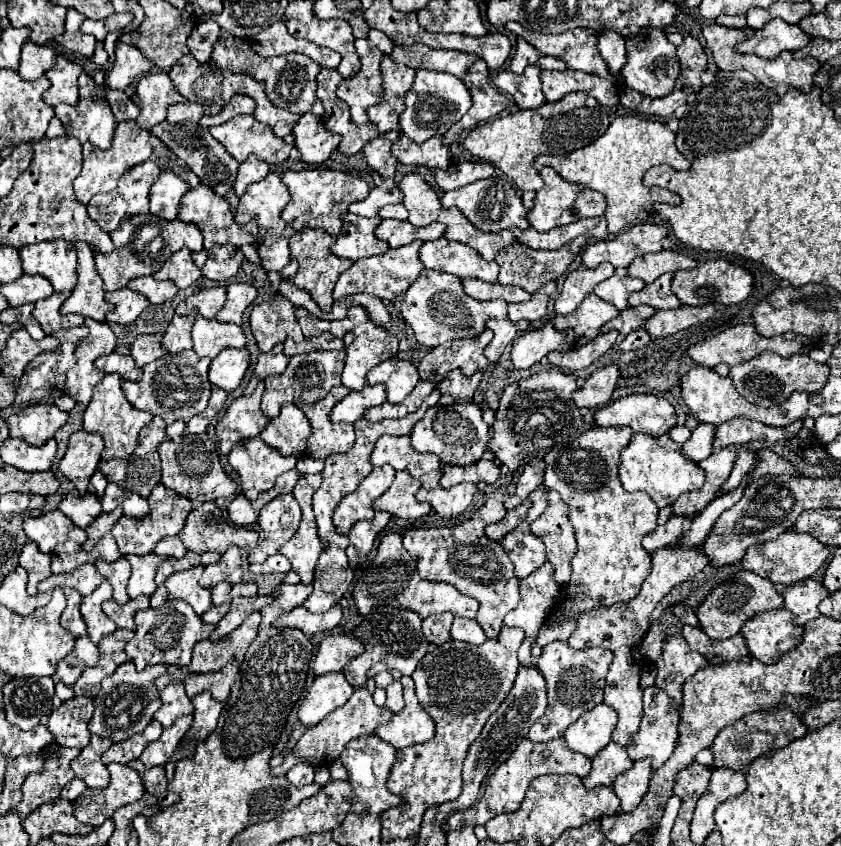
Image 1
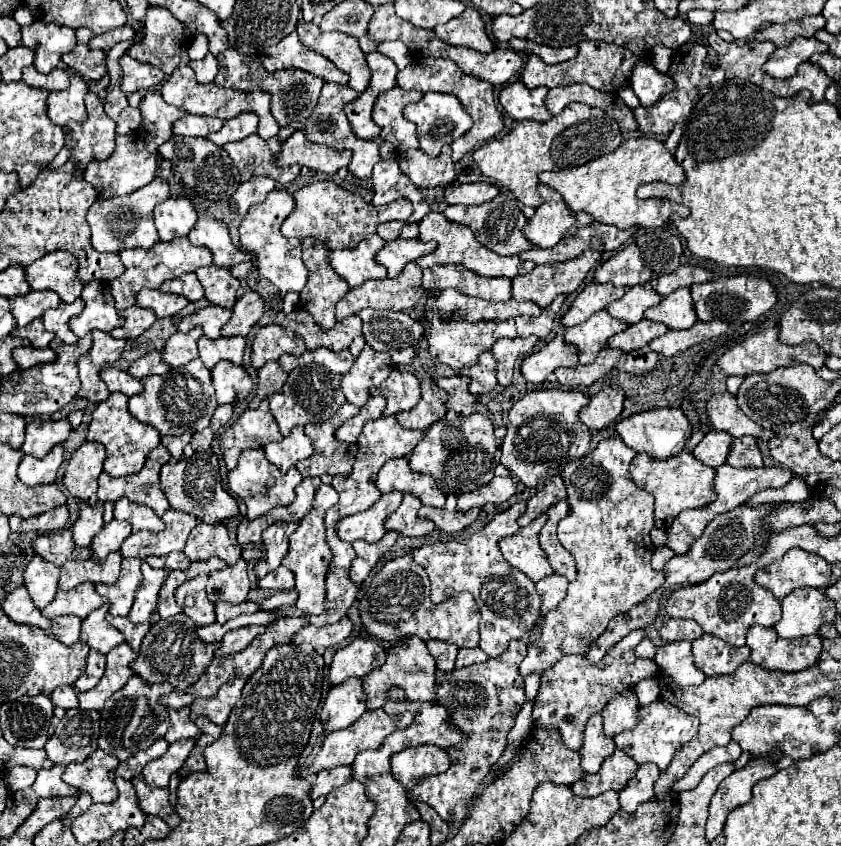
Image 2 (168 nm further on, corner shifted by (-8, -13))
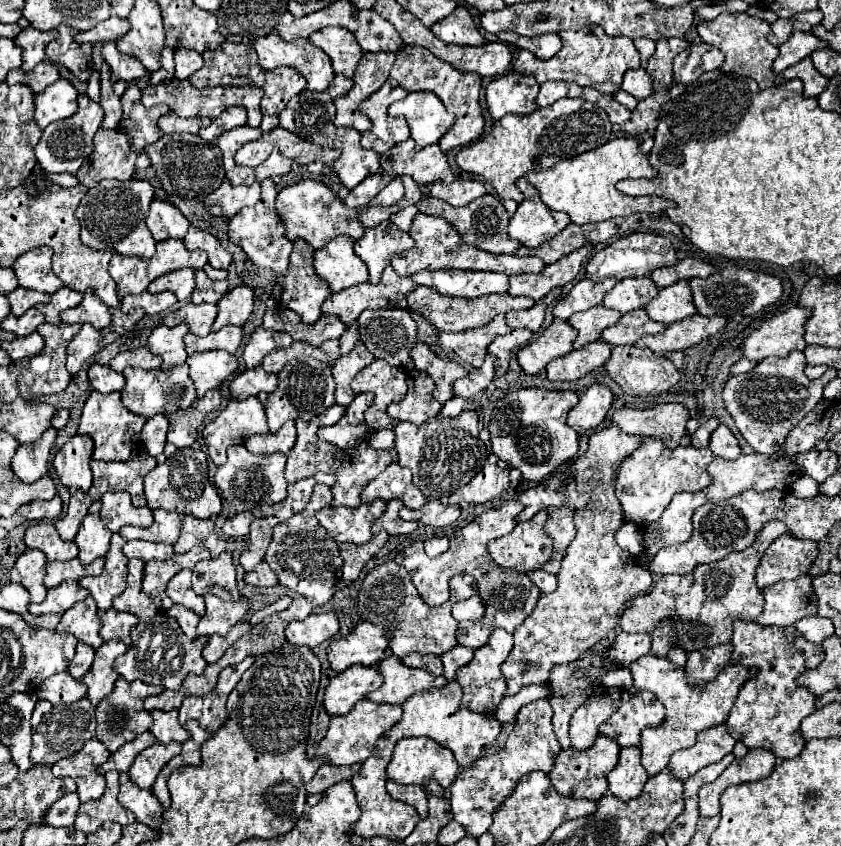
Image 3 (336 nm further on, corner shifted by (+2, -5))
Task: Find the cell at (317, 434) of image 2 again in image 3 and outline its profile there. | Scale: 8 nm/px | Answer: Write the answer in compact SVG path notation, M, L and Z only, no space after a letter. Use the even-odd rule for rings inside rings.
M332 405L330 409L326 409L320 417L312 419L312 421L302 421L302 419L296 419L296 427L298 427L298 439L296 439L296 445L290 449L290 453L286 455L288 457L288 463L286 463L286 481L288 483L296 483L300 479L308 479L308 477L314 477L318 471L322 473L336 473L336 469L342 465L344 461L344 451L330 445L330 443L324 443L316 437L316 431L322 427L322 425L334 425L342 419L344 415L344 407L342 405Z

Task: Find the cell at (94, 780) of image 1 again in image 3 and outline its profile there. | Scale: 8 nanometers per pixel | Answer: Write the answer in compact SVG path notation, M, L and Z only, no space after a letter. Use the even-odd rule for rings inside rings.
M92 737L78 753L54 763L52 773L58 779L72 777L78 785L80 801L86 803L90 799L100 799L104 793L104 775L98 773L98 767L106 763L108 757L110 751L96 737Z

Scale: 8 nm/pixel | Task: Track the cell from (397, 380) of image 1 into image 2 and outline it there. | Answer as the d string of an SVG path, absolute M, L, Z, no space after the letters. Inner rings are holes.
M394 369L390 377L376 389L376 393L384 395L388 401L384 415L396 415L416 407L416 401L420 401L420 381L414 373Z

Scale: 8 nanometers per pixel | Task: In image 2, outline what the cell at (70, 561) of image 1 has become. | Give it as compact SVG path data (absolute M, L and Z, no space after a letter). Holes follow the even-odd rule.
M88 559L88 561L68 561L60 567L60 589L70 591L82 581L100 581L100 563Z

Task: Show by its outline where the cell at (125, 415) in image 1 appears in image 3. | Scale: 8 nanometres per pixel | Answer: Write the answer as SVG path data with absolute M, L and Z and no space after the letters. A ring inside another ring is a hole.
M92 391L92 395L88 397L84 409L82 409L82 419L80 419L80 427L78 433L80 435L90 435L94 439L94 459L100 461L128 461L130 451L134 441L138 439L138 433L142 431L146 419L140 415L134 415L132 411L128 411L122 401L120 401L120 393L108 393L102 395L98 391Z

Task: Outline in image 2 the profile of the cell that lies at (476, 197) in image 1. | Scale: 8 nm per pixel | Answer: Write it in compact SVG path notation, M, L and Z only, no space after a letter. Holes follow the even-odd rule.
M500 193L498 197L494 197L492 201L484 203L484 205L474 205L474 207L464 207L464 205L452 205L444 211L448 221L454 223L464 223L472 229L474 237L488 247L490 251L496 251L500 255L518 255L522 251L532 249L532 243L524 237L522 227L528 223L528 219L522 213L522 203L516 201L516 197L508 195L508 193Z

